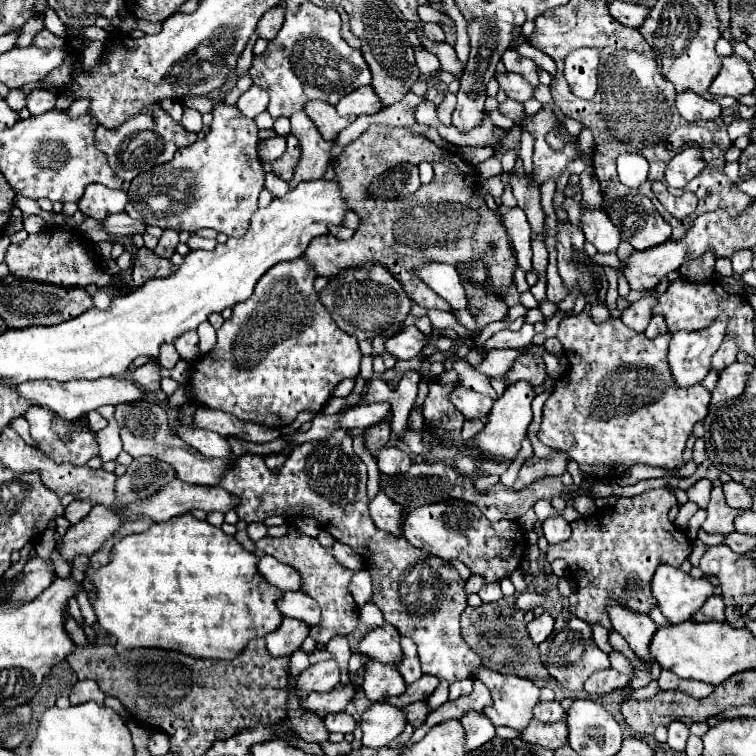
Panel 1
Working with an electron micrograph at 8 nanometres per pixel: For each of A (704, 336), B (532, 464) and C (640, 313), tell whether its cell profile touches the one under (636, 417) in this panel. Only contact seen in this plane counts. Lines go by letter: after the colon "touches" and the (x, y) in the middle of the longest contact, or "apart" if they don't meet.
A: touches (671, 371)
B: touches (564, 452)
C: touches (629, 327)

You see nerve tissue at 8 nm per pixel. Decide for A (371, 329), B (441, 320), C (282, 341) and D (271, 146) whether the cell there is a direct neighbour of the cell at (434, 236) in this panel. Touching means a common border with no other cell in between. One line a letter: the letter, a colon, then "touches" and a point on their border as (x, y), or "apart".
A: touches (381, 266)
B: touches (439, 310)
C: touches (311, 265)
D: apart

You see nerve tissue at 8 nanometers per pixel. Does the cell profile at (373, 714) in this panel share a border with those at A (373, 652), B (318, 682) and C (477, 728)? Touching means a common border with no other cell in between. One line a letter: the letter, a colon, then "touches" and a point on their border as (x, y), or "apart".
A: apart
B: apart
C: apart

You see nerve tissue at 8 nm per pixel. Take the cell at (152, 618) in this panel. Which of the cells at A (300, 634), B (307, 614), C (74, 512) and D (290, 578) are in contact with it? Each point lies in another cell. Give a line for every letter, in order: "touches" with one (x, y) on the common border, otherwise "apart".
A: touches (275, 629)
B: touches (277, 605)
C: apart
D: touches (265, 578)

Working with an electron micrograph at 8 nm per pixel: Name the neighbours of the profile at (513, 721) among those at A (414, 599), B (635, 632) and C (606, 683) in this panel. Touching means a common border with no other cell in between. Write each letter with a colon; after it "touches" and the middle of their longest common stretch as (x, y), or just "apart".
A: touches (475, 669)
B: apart
C: apart

